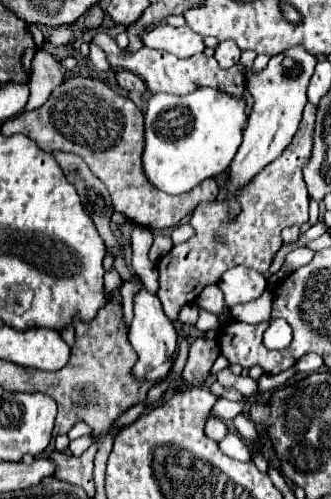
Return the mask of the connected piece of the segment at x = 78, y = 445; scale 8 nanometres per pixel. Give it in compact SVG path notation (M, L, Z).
M80 437L80 439L76 439L76 441L70 441L68 453L74 455L74 457L80 457L90 445L92 445L92 437Z

